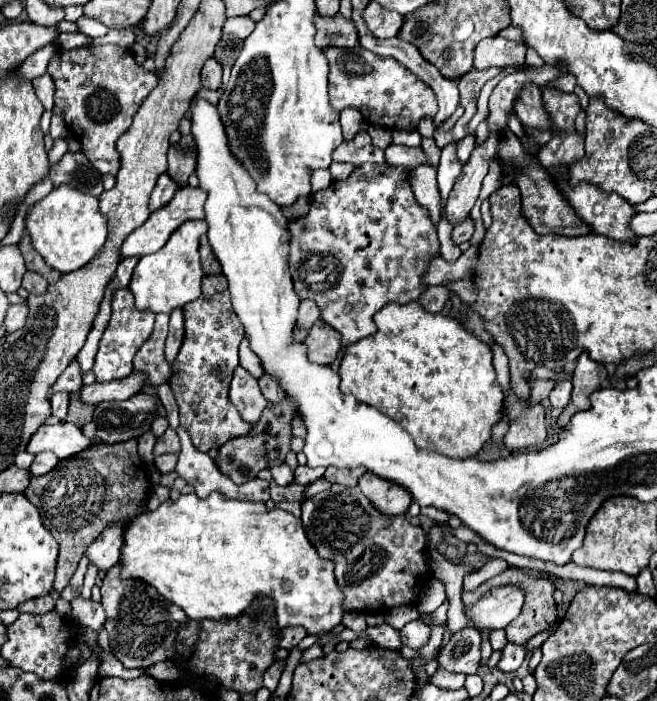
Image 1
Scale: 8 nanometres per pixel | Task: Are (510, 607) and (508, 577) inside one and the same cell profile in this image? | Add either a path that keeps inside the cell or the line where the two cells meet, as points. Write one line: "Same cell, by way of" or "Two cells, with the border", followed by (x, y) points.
Two cells, with the border (482, 597), (482, 595), (496, 589), (496, 587), (516, 586), (522, 589), (524, 604), (521, 613), (511, 623), (508, 623), (505, 630)

